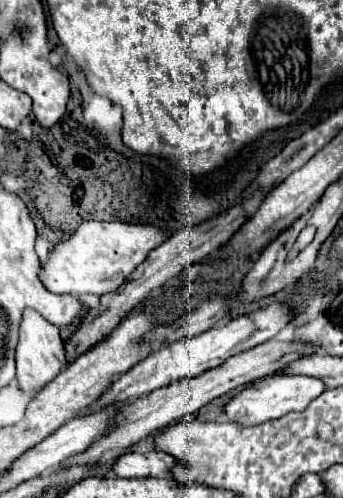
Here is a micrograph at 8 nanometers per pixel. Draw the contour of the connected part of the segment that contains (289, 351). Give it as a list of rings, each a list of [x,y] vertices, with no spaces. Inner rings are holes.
[[[269,339],[267,343],[261,343],[261,345],[245,351],[245,353],[237,353],[237,355],[229,357],[229,361],[225,361],[219,367],[213,367],[213,369],[209,369],[209,371],[205,371],[205,373],[201,373],[201,375],[197,375],[193,379],[181,379],[181,381],[175,381],[175,383],[171,383],[167,387],[155,389],[147,397],[135,399],[131,405],[127,405],[119,425],[111,433],[107,433],[105,437],[97,439],[85,453],[81,453],[77,457],[71,457],[69,463],[73,463],[73,465],[93,465],[93,463],[97,463],[101,459],[101,455],[105,451],[127,449],[133,443],[145,439],[151,431],[159,431],[169,423],[181,421],[185,415],[197,413],[203,405],[207,405],[215,397],[221,397],[221,395],[237,389],[239,385],[245,385],[245,383],[251,383],[255,379],[279,373],[279,369],[283,369],[285,365],[291,365],[293,361],[297,361],[301,357],[309,357],[313,353],[321,353],[321,351],[317,349],[317,345],[309,345],[305,341]]]

